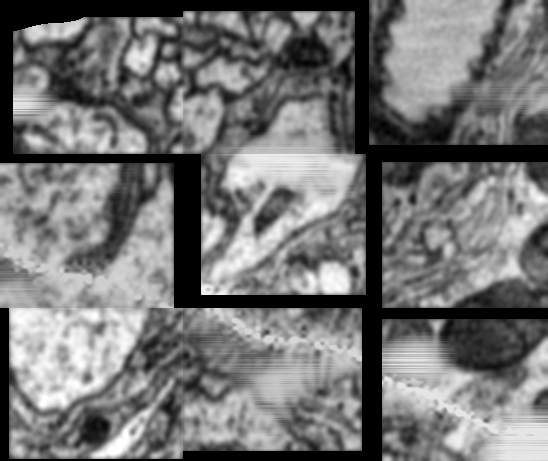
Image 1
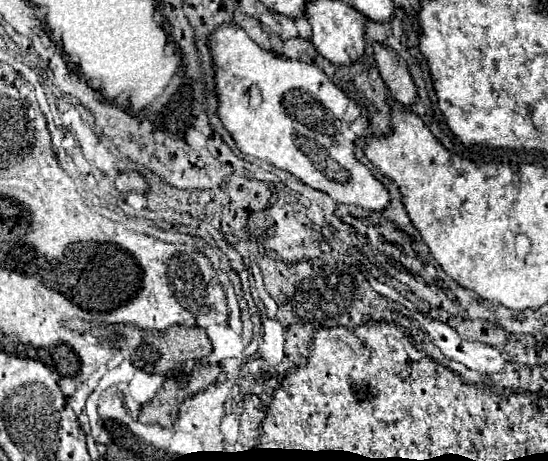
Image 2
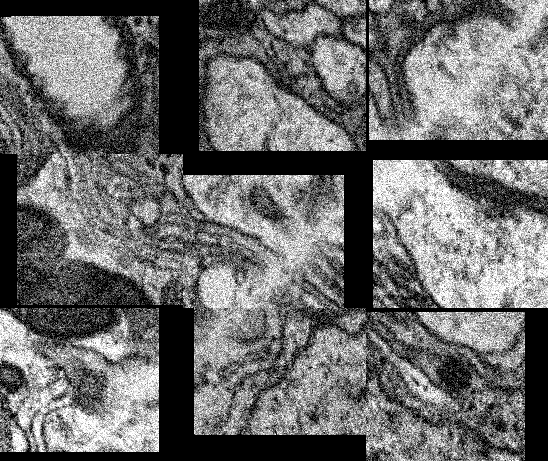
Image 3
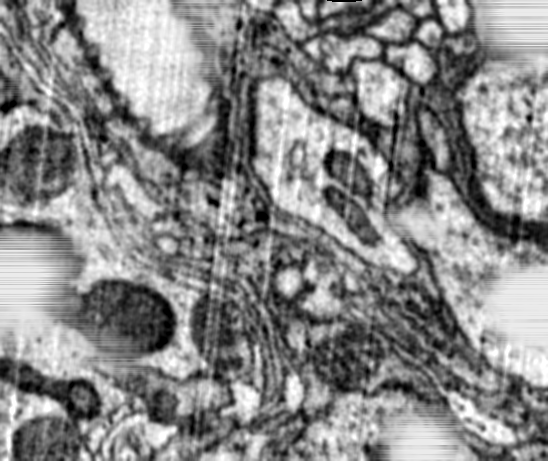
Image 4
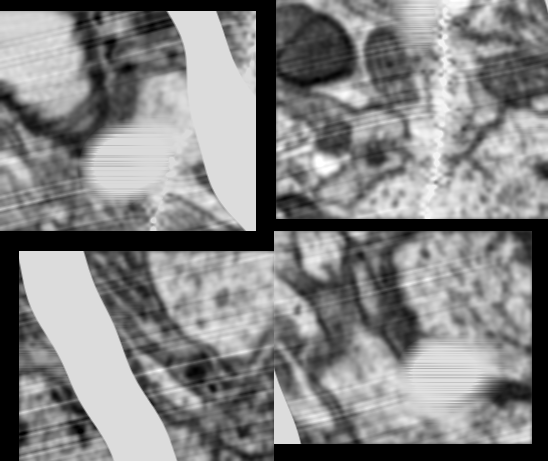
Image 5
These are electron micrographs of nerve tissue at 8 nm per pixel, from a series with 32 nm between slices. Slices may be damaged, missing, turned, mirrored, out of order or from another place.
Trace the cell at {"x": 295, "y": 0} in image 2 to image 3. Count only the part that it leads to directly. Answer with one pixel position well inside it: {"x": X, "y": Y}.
{"x": 297, "y": 27}

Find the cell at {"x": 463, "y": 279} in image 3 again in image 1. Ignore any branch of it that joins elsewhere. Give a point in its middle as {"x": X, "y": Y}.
{"x": 67, "y": 326}

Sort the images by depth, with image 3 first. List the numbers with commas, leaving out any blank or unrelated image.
3, 1, 5, 4, 2

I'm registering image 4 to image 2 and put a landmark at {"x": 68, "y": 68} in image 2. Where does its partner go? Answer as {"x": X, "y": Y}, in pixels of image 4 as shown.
{"x": 113, "y": 108}

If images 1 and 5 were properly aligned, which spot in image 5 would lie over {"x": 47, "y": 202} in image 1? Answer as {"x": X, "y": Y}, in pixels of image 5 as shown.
{"x": 483, "y": 316}

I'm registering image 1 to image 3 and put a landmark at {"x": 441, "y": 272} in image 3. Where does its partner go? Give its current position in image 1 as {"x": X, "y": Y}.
{"x": 126, "y": 319}

